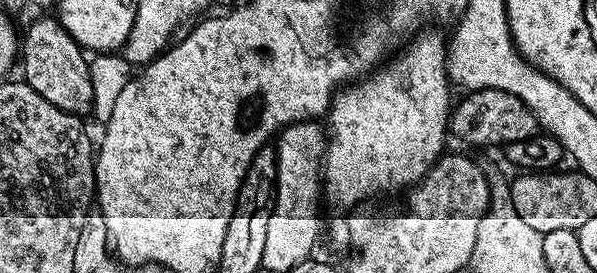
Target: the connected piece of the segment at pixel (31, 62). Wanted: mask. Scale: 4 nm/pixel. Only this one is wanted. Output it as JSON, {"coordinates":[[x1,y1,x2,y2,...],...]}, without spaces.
{"coordinates":[[56,18,37,19,23,31,19,43,19,67,20,63,25,70,23,82,31,85,39,97,51,101,55,109,63,109,78,117,85,117,85,114,88,116,92,112,90,60]]}

